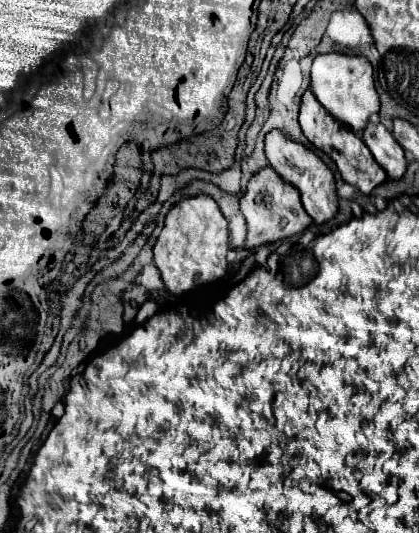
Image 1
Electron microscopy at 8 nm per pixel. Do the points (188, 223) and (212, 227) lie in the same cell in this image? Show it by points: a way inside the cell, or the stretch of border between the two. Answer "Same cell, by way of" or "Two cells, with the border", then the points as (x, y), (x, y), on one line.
Same cell, by way of (211, 224)

